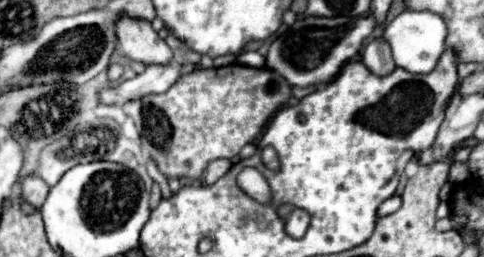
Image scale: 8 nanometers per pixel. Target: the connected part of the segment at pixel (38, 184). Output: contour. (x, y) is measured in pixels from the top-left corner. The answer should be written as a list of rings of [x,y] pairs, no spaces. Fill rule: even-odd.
[[[26,176],[22,180],[22,200],[32,204],[34,208],[40,208],[44,204],[48,192],[50,192],[50,186],[38,176]]]

